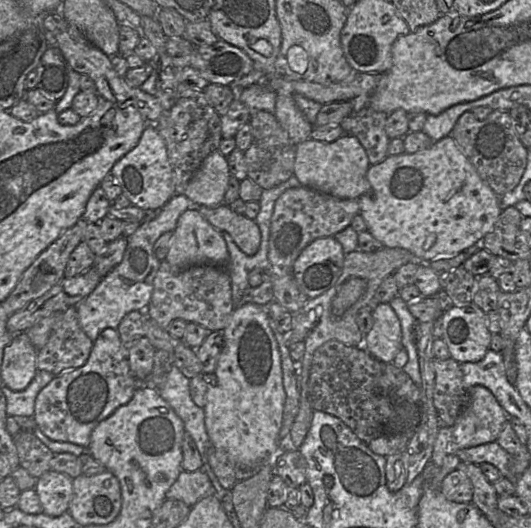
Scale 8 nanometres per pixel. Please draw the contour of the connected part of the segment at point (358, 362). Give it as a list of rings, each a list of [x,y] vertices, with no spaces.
[[[337,340],[325,342],[313,354],[308,400],[313,410],[338,417],[366,444],[383,435],[413,434],[420,422],[420,388],[403,369]]]

